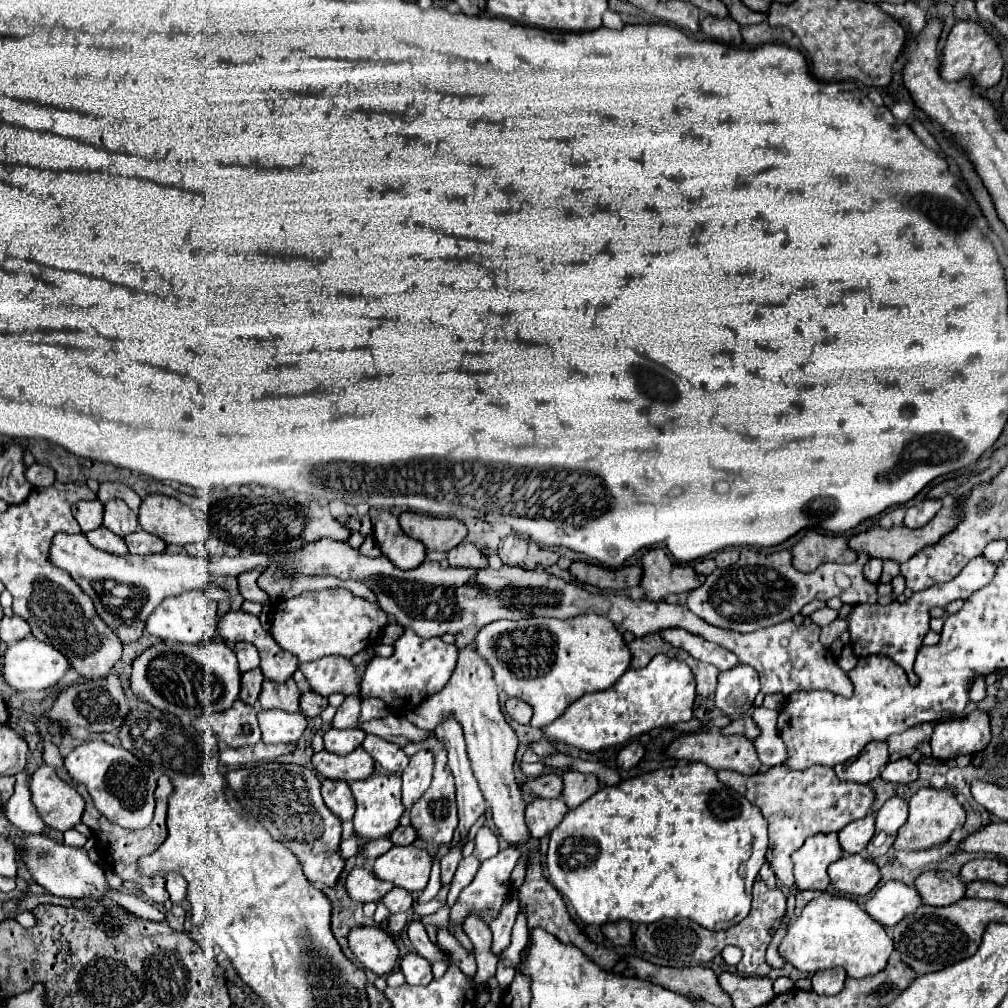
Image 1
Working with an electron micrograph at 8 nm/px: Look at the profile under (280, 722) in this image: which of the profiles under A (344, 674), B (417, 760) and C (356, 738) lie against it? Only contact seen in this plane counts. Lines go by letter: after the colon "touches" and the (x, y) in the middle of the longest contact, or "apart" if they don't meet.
A: apart
B: apart
C: apart

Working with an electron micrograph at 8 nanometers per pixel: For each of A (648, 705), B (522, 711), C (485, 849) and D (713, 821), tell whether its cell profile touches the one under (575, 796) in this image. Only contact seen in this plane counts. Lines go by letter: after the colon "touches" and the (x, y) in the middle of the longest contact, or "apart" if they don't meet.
A: apart
B: apart
C: apart
D: touches (586, 799)

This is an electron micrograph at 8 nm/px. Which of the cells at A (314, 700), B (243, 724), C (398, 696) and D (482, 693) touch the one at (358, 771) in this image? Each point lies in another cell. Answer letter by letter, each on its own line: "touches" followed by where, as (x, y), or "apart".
A: apart
B: apart
C: apart
D: apart

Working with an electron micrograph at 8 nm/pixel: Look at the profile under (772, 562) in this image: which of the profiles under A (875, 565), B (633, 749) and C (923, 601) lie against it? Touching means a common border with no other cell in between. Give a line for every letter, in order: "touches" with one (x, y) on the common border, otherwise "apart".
A: touches (865, 576)
B: apart
C: touches (866, 602)

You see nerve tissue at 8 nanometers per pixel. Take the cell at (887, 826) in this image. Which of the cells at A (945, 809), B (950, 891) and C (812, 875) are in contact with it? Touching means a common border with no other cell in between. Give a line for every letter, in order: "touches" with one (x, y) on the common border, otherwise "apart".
A: touches (907, 817)
B: apart
C: apart

